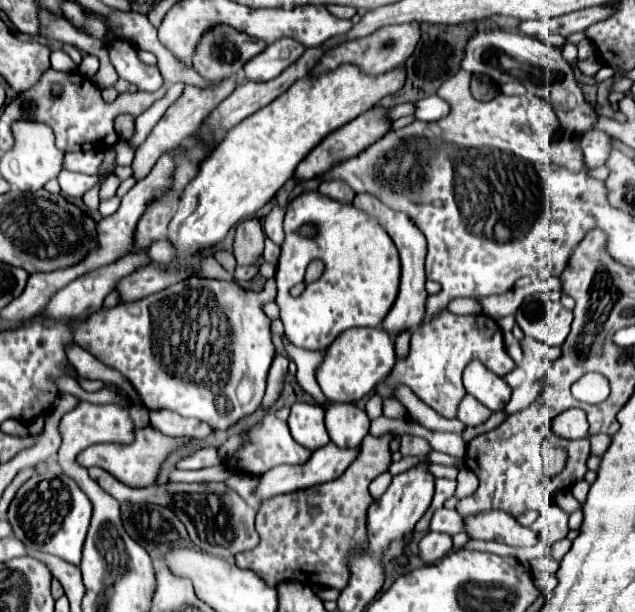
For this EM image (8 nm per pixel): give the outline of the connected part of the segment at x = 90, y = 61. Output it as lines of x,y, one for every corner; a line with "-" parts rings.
88,54
88,56
84,56
84,60
80,62
80,66
78,66
78,70
80,70
80,74
84,74
86,78
92,78
94,74
96,74
96,70
98,70
98,58
96,56
92,56
92,54

